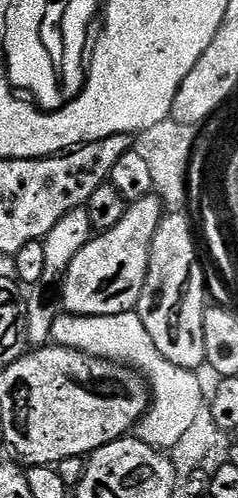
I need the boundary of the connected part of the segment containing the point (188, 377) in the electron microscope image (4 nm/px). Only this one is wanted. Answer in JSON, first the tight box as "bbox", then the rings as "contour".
{"bbox":[51,312,205,451],"contour":[[[60,312],[53,323],[51,341],[56,345],[87,353],[91,357],[114,361],[142,374],[149,386],[149,404],[146,413],[138,423],[137,436],[140,441],[145,442],[146,445],[152,445],[154,449],[171,451],[193,422],[200,420],[202,413],[199,412],[202,409],[204,412],[205,397],[203,401],[203,385],[199,382],[200,374],[169,363],[169,359],[165,359],[165,355],[161,355],[161,351],[157,351],[153,338],[149,336],[149,331],[145,331],[145,323],[141,323],[138,312],[118,313],[104,317],[78,317],[76,313]]]}

